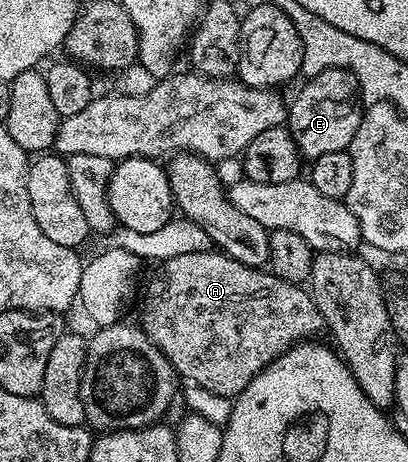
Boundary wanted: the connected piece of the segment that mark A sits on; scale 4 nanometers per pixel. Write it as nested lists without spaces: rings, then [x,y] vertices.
[[[217,250],[204,251],[203,253],[185,253],[182,256],[169,258],[164,260],[158,267],[159,271],[152,277],[147,291],[143,293],[143,311],[141,320],[139,320],[142,331],[145,335],[160,349],[164,356],[167,357],[173,370],[178,376],[186,382],[191,381],[195,384],[211,391],[219,396],[225,396],[230,399],[236,398],[239,392],[246,388],[255,376],[262,371],[263,368],[270,364],[271,361],[278,359],[283,352],[289,350],[290,347],[296,346],[297,343],[314,338],[315,333],[324,328],[324,319],[318,311],[318,307],[313,301],[312,294],[300,284],[283,281],[279,276],[274,275],[271,271],[260,268],[245,266],[242,262],[235,261],[229,255],[225,255]]]

